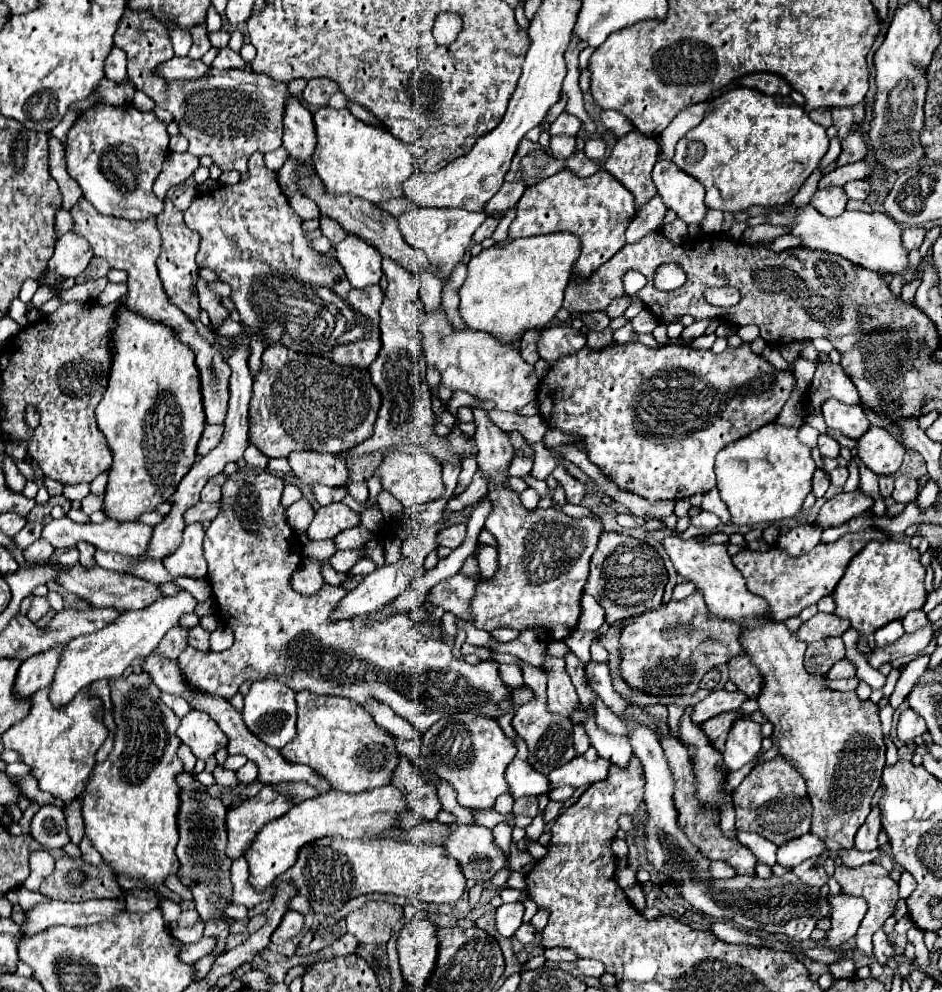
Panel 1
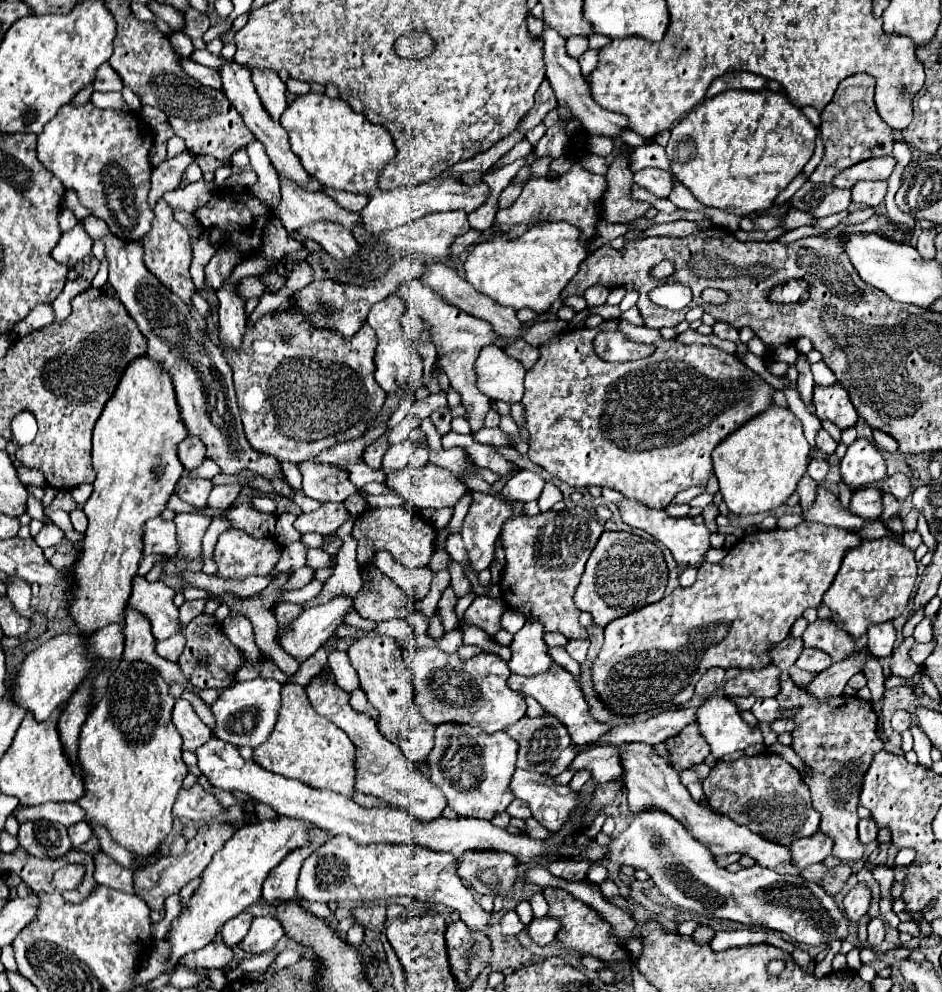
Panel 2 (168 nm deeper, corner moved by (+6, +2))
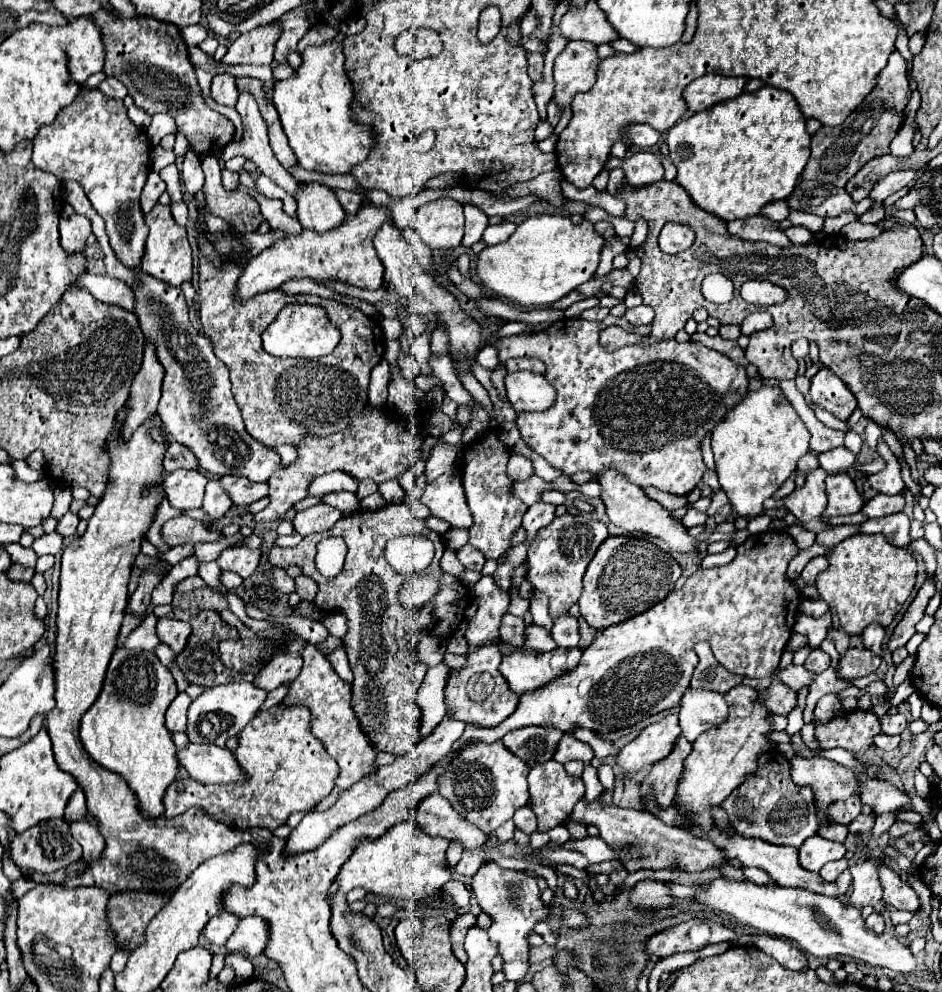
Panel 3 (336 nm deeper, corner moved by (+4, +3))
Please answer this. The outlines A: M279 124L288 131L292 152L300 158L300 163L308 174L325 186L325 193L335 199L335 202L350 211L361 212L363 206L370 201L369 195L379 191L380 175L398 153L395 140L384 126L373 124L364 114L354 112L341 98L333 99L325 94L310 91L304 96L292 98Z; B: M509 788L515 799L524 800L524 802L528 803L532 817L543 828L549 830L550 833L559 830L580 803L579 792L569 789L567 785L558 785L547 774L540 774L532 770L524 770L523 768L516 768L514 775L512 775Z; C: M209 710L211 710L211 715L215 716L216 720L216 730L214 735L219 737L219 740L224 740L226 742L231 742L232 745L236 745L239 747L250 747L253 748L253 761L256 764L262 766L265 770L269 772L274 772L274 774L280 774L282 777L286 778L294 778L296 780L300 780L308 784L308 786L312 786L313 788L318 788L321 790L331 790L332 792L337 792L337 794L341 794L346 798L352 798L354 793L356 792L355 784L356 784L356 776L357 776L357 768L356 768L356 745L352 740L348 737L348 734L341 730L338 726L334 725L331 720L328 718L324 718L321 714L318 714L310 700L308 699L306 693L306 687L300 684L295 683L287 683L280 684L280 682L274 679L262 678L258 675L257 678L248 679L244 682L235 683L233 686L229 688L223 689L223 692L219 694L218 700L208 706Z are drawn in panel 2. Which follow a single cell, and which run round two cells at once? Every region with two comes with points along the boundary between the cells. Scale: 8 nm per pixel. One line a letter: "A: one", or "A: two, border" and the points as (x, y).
A: two, border (325, 187), (340, 189), (354, 194), (368, 195)
B: one
C: two, border (282, 685), (280, 689), (281, 703), (274, 729), (262, 744), (253, 749)

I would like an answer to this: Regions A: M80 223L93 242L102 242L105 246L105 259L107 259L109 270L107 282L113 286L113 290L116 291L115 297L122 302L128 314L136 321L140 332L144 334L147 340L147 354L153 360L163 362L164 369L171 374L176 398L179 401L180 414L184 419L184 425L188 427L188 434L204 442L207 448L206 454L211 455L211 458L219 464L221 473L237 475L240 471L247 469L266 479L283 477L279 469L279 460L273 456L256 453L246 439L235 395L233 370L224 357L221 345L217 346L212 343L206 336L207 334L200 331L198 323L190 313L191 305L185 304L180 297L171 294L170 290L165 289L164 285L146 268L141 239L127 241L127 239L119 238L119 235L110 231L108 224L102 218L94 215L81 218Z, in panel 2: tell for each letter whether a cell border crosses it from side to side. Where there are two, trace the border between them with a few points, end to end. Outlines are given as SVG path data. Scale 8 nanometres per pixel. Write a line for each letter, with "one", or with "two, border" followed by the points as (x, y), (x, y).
A: one

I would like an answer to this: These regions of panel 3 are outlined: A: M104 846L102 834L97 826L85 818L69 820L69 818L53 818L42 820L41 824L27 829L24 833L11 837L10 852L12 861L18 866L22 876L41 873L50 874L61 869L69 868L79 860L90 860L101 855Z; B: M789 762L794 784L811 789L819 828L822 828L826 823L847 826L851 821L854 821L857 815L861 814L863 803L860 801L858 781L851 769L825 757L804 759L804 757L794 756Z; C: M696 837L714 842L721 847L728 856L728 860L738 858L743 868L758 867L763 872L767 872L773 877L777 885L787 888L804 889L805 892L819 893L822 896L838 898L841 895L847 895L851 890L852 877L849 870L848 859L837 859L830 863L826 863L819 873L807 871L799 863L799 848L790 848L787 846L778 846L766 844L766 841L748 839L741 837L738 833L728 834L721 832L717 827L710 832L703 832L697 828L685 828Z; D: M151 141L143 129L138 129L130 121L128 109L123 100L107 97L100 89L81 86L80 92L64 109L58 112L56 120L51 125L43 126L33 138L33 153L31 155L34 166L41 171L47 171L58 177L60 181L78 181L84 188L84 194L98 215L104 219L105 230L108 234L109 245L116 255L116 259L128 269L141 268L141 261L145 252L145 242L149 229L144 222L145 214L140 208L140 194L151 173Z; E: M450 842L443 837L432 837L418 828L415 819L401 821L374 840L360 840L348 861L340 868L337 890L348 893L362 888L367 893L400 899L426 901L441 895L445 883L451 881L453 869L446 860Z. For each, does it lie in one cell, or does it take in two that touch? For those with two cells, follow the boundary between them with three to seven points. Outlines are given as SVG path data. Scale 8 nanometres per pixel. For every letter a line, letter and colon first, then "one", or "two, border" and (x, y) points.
A: two, border (65, 818), (66, 828), (81, 847), (84, 858)
B: one
C: two, border (848, 870), (844, 870), (831, 882), (824, 881), (819, 876), (819, 873)
D: one
E: one

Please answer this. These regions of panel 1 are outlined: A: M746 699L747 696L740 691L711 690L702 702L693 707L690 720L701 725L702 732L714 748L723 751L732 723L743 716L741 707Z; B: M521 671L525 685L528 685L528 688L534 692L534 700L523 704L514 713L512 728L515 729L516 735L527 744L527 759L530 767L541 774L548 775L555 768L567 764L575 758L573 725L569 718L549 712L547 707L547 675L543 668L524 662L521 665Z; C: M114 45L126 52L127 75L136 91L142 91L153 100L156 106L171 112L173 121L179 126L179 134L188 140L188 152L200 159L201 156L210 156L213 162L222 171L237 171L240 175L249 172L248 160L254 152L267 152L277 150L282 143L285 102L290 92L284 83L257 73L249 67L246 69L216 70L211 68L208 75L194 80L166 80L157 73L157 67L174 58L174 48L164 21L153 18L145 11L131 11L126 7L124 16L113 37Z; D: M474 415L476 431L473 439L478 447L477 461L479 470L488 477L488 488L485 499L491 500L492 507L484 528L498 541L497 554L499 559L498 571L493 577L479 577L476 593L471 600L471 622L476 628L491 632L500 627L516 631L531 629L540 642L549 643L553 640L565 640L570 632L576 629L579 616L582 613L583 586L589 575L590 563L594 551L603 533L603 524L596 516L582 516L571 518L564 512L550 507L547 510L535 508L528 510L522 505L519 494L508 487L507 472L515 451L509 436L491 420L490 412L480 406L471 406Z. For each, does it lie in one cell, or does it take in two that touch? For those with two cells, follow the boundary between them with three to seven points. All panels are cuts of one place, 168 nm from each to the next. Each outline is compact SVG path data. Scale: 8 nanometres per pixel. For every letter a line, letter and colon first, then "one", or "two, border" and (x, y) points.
A: two, border (740, 711), (718, 713), (706, 719), (701, 725)
B: one
C: one
D: one

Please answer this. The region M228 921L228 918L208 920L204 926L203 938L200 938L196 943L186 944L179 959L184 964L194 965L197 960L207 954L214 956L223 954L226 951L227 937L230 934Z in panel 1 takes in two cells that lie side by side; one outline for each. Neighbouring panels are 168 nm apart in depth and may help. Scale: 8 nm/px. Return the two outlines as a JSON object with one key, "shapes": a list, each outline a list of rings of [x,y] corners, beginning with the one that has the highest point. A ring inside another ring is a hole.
{"shapes":[[[[211,918],[208,920],[208,922],[205,923],[205,928],[203,931],[204,936],[216,936],[217,937],[217,942],[216,946],[214,946],[214,949],[210,951],[210,955],[213,954],[215,955],[221,955],[223,954],[226,950],[226,942],[227,942],[227,937],[230,934],[230,925],[229,925],[229,919],[228,918],[219,918],[219,919],[213,919]]],[[[214,935],[203,936],[198,942],[192,944],[186,944],[179,959],[184,964],[194,965],[197,960],[200,960],[203,956],[206,956],[216,946],[217,937]]]]}

